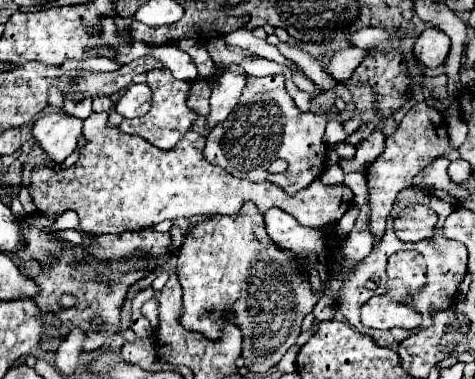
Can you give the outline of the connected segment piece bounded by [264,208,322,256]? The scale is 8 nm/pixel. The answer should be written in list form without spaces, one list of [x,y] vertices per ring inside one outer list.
[[[270,208],[264,214],[264,222],[266,222],[268,236],[280,248],[286,248],[286,250],[290,250],[294,254],[302,254],[304,252],[304,256],[310,256],[312,252],[320,252],[322,250],[320,230],[304,228],[304,226],[296,224],[296,220],[292,220],[292,216],[288,216],[280,208]]]

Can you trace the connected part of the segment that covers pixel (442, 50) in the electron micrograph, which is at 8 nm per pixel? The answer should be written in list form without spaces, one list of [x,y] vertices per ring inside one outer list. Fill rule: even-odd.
[[[426,28],[414,44],[416,60],[428,68],[440,66],[446,60],[448,50],[450,50],[450,38],[438,28]]]

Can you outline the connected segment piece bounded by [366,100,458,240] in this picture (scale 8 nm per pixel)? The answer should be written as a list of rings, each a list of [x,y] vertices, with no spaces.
[[[424,100],[416,102],[406,116],[402,118],[400,126],[392,136],[386,138],[386,150],[366,168],[366,178],[368,178],[368,192],[370,192],[370,220],[368,220],[368,230],[376,240],[382,240],[384,230],[386,230],[386,218],[392,212],[396,196],[412,186],[412,180],[416,174],[420,174],[430,162],[436,158],[448,158],[456,160],[458,150],[452,146],[450,136],[448,136],[448,124],[444,116],[428,106]]]

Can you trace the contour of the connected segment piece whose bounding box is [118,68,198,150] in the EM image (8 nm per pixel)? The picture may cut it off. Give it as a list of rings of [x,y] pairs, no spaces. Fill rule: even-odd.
[[[156,68],[152,72],[146,72],[146,82],[152,90],[152,108],[148,110],[146,116],[124,120],[118,128],[126,134],[134,134],[134,136],[144,138],[162,150],[170,150],[184,138],[184,134],[192,128],[192,124],[198,118],[198,114],[192,108],[188,108],[188,104],[186,104],[190,98],[190,88],[194,82],[178,80],[170,74],[170,70],[164,70],[164,68]]]

